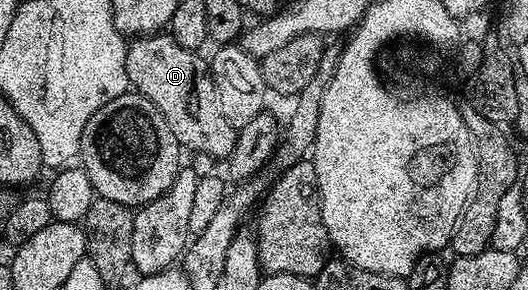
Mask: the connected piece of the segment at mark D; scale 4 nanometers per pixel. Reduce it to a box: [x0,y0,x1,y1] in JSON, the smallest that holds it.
[126,33,238,161]

